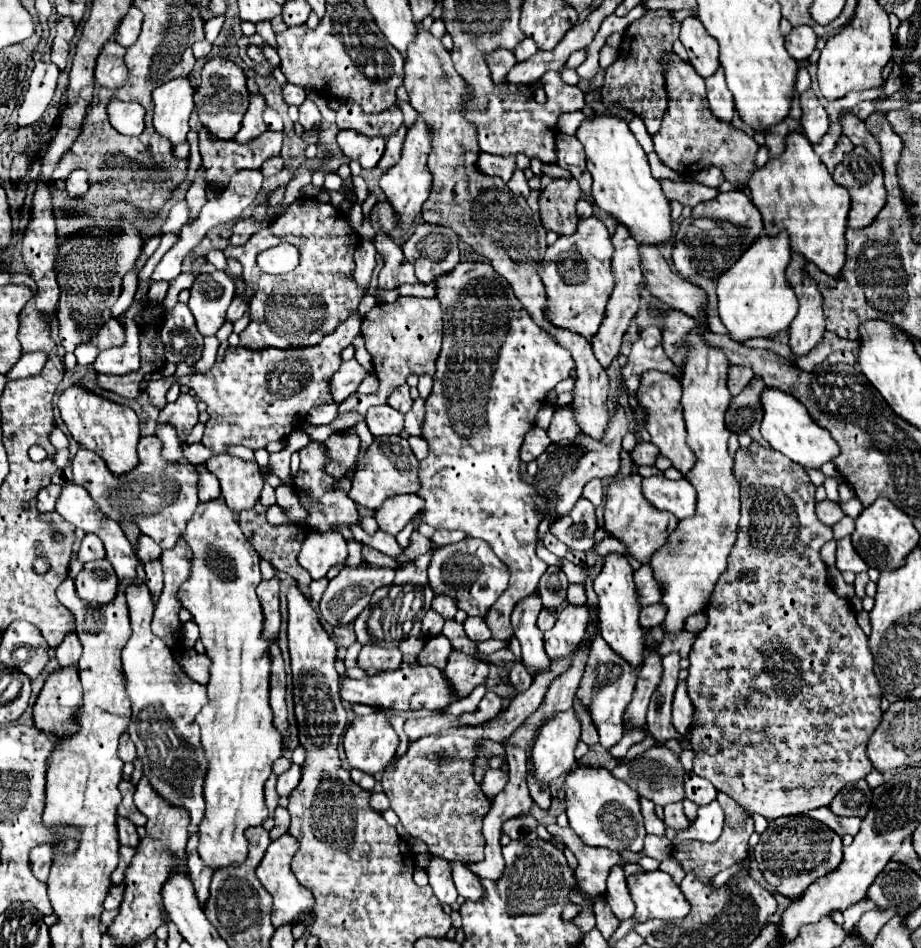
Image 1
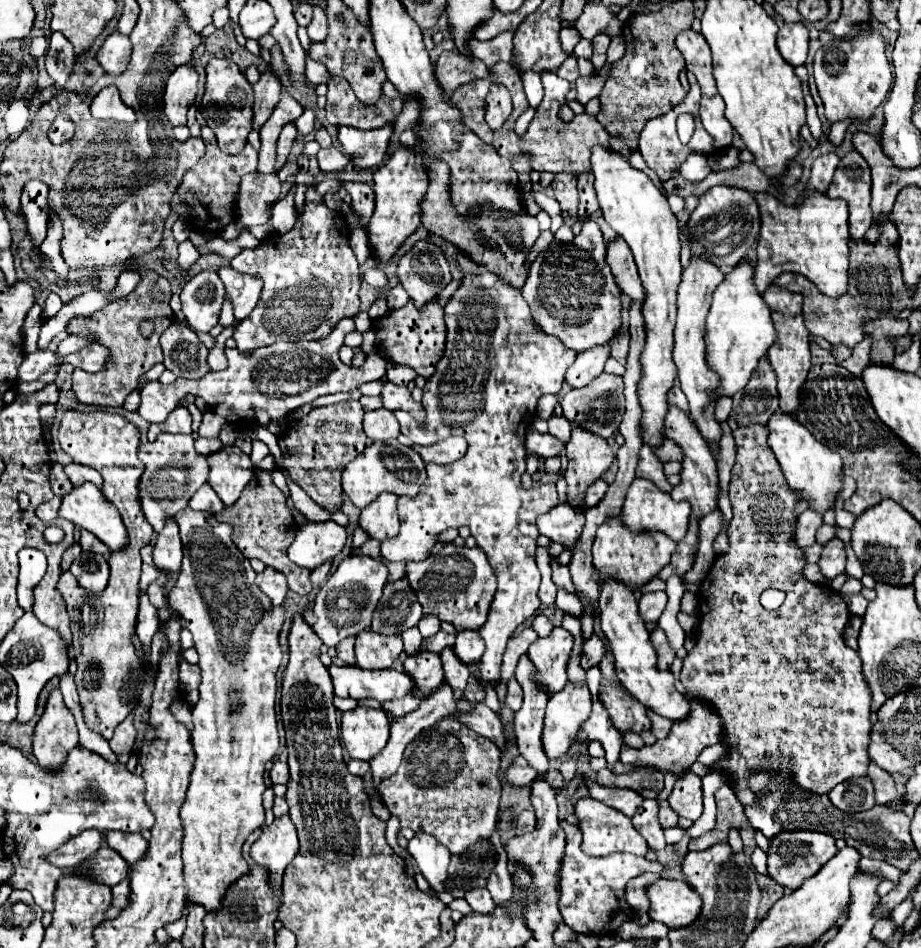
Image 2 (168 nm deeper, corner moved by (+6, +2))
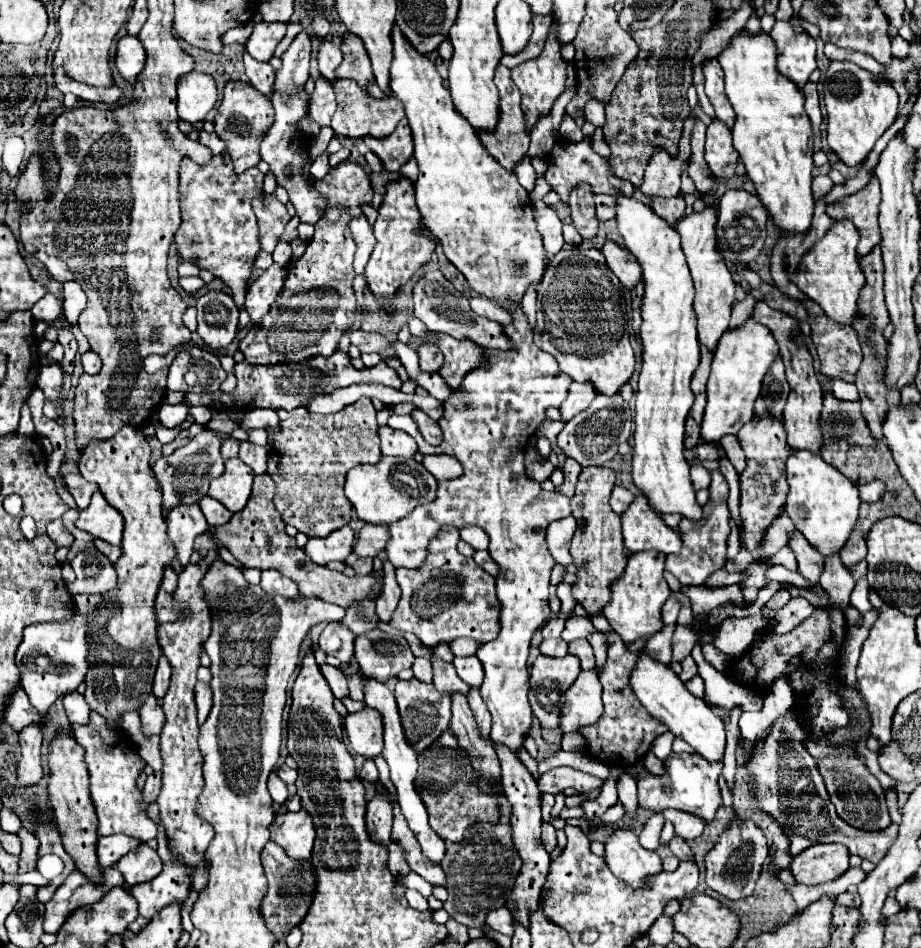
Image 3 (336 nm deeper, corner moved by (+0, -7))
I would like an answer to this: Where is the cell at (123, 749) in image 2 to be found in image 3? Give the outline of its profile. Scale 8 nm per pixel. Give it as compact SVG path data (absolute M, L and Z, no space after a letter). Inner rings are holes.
M153 695L147 697L147 701L141 707L139 715L141 715L141 731L147 737L161 733L161 727L163 727L165 717L163 717L163 711L161 711L161 707L159 707L159 703L157 703L157 699Z

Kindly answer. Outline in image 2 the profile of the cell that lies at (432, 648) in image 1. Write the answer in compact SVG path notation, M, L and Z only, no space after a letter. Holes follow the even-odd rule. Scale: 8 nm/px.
M421 652L417 656L411 656L403 662L403 672L413 678L415 690L411 690L411 696L423 700L431 696L441 684L443 684L443 668L441 658L435 652Z

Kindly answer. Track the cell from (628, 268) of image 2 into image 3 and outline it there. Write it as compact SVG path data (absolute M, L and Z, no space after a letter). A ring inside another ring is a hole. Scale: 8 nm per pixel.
M607 241L601 251L607 259L609 269L619 277L623 287L633 291L641 281L641 265L637 263L637 259L633 259L629 249L617 245L615 241Z

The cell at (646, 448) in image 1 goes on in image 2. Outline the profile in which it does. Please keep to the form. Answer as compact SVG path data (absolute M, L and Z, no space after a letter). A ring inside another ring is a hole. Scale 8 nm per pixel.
M665 440L663 446L657 450L657 458L659 458L661 462L669 462L669 460L681 462L681 460L683 460L683 452L681 452L681 448L679 448L675 442Z

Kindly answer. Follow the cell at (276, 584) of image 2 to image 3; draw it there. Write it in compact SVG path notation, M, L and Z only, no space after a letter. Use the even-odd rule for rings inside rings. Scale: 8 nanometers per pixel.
M265 571L263 577L261 577L261 589L265 593L273 593L273 595L281 595L281 597L287 597L287 599L293 599L293 595L299 595L297 591L297 583L293 583L291 579L283 577L279 571Z

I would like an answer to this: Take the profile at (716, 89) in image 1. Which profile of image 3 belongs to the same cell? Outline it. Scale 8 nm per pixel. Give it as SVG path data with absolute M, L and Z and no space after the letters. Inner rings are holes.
M713 119L707 125L707 141L705 141L705 159L717 179L733 177L735 167L739 161L739 155L731 143L731 129L721 123L719 119Z

